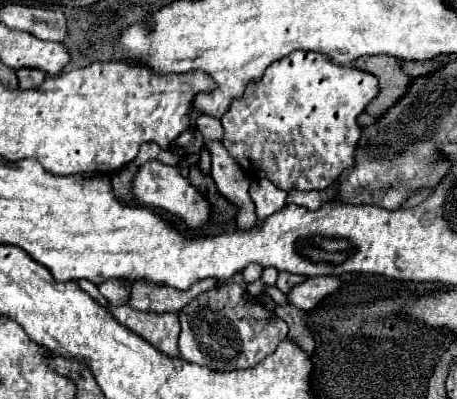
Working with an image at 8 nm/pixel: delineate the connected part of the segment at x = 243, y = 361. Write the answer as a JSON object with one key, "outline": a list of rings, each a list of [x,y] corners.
{"outline":[[[221,284],[195,300],[191,300],[181,312],[181,336],[179,336],[179,354],[185,362],[205,364],[215,372],[231,372],[237,368],[253,368],[265,356],[273,354],[281,340],[287,336],[287,324],[257,324],[257,312],[253,312],[253,304],[247,302],[247,294],[239,284]]]}

